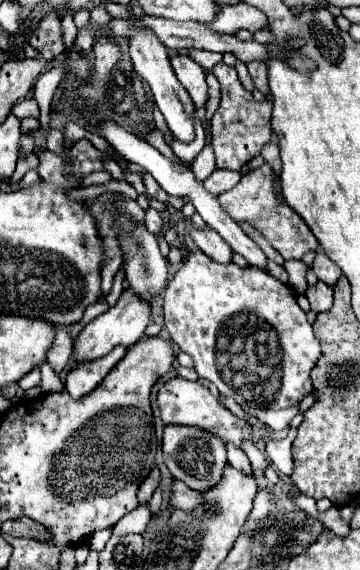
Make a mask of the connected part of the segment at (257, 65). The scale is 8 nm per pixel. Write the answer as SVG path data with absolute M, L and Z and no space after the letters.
M250 62L248 72L254 80L254 86L262 92L268 94L268 68L264 68L264 62Z

